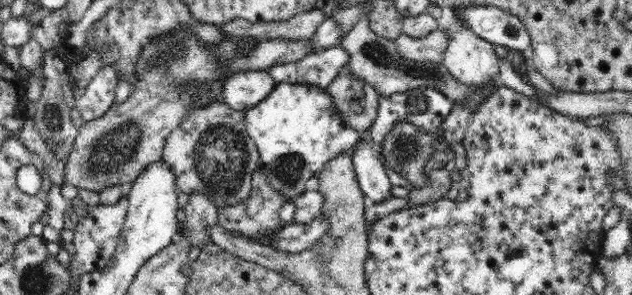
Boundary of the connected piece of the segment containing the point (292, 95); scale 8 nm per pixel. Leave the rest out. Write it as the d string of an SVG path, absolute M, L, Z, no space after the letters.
M280 83L269 92L269 95L244 111L246 130L255 142L260 153L261 166L277 194L283 195L287 201L305 191L305 183L325 167L328 161L339 156L343 151L349 151L360 139L360 132L345 126L335 102L327 90L309 84Z

